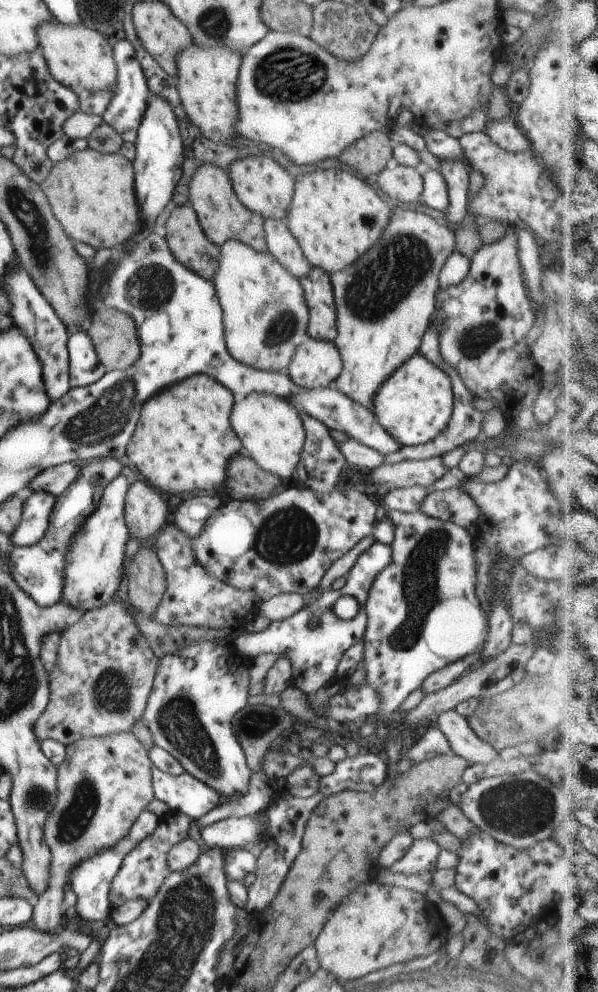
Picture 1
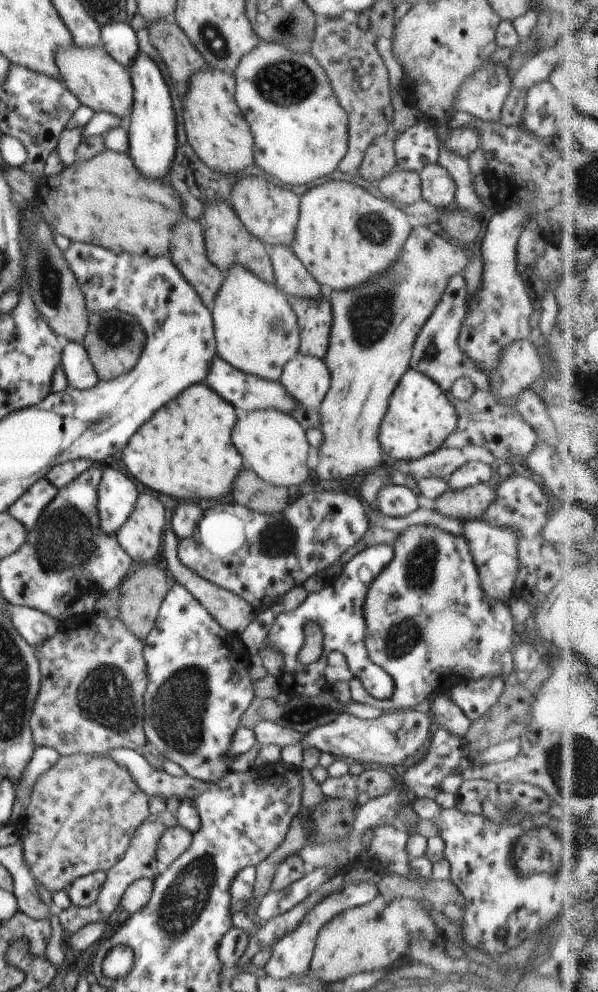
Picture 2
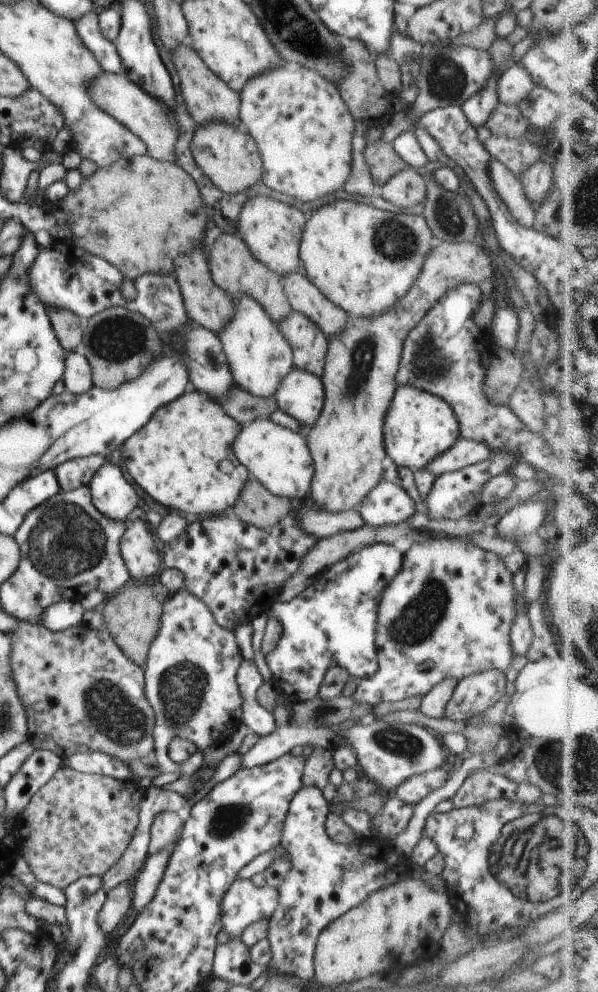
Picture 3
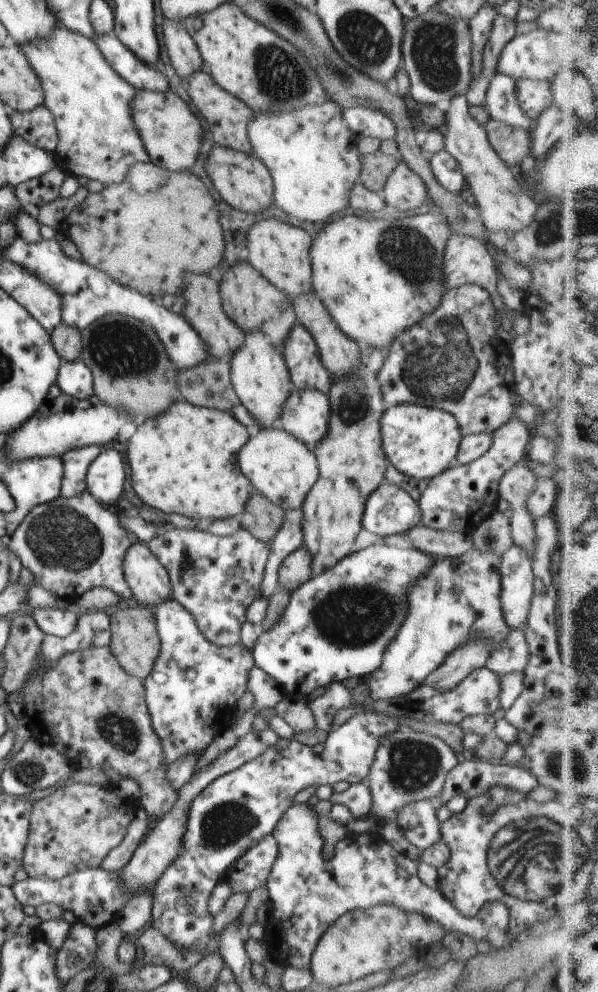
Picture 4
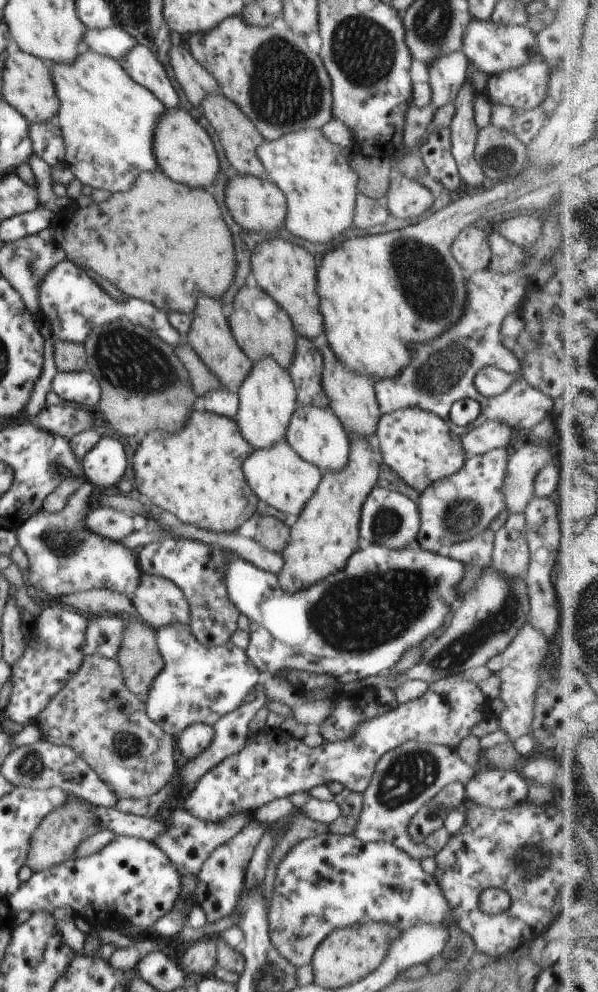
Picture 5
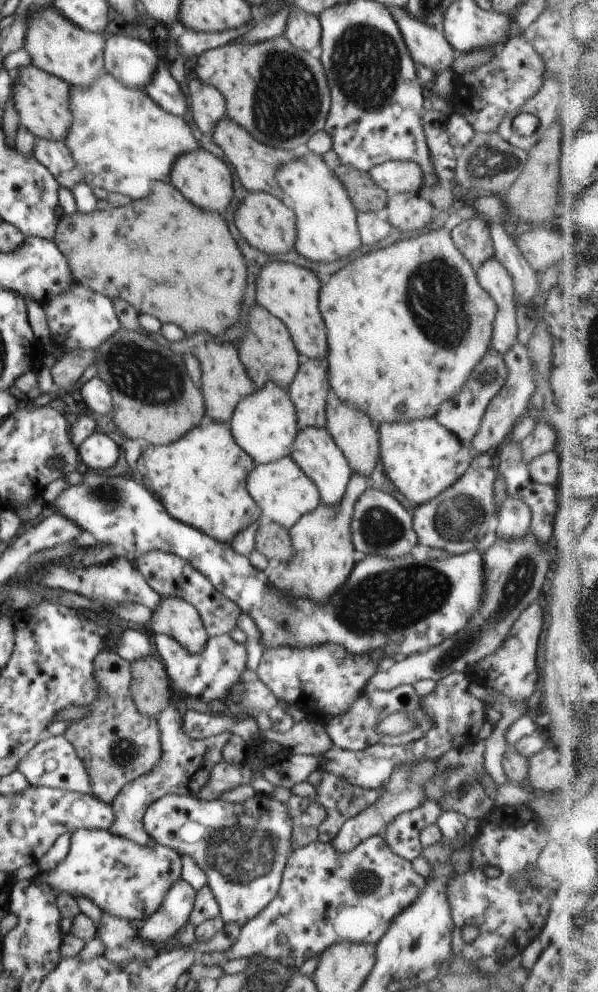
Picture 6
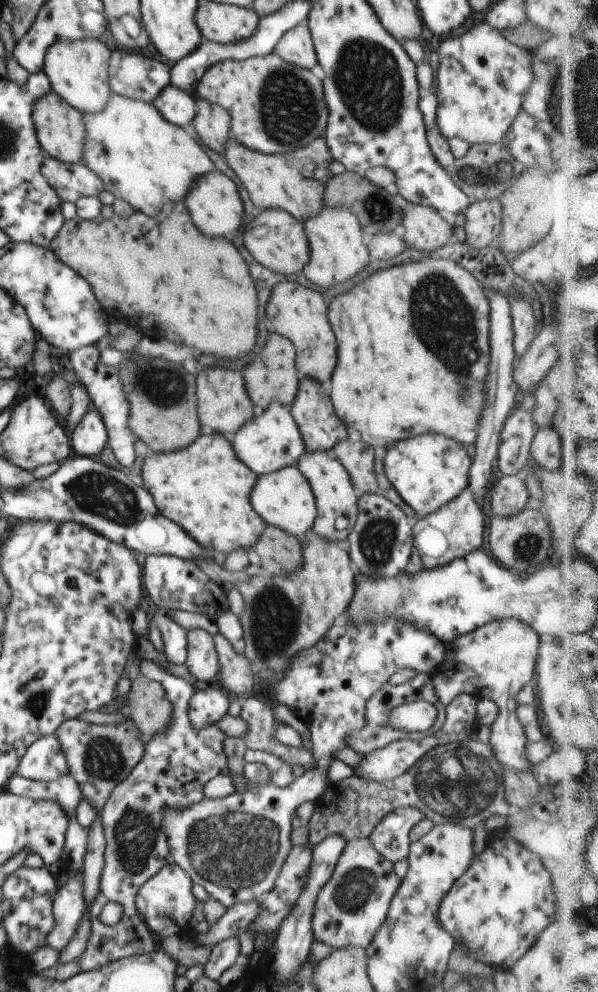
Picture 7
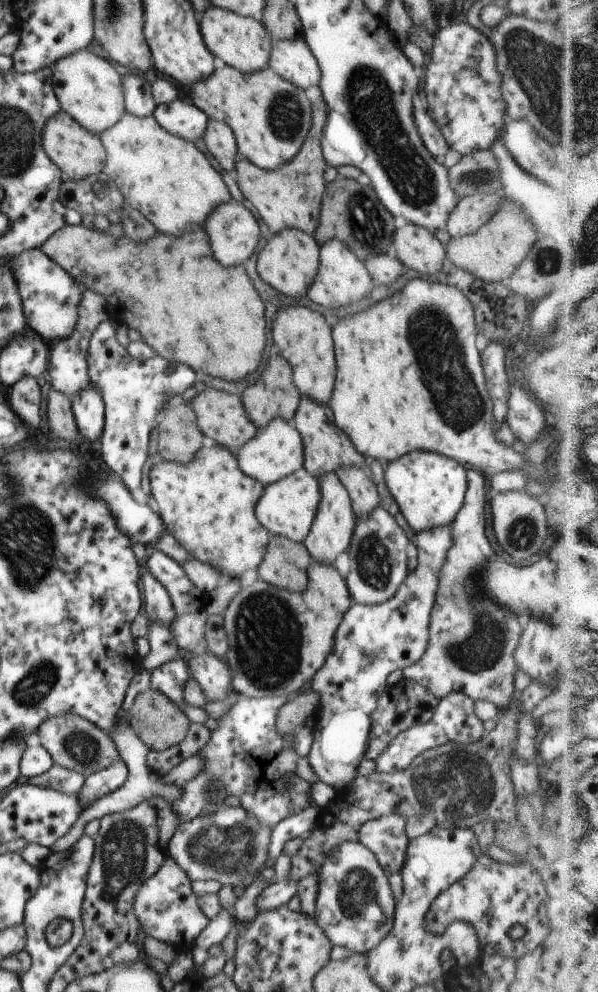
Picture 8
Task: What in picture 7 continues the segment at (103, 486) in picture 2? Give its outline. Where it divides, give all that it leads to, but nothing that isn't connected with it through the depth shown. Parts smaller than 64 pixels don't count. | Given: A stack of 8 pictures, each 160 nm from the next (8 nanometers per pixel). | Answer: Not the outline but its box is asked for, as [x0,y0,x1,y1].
[69,409,107,457]

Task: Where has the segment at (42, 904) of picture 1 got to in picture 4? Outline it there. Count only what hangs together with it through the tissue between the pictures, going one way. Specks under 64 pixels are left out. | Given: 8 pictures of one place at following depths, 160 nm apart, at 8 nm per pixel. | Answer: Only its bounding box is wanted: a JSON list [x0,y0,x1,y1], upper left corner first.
[22,782,136,881]

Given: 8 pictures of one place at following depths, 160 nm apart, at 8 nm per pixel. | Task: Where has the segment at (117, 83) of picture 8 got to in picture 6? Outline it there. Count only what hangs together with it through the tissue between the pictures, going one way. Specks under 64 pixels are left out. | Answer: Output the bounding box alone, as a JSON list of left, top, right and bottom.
[22,5,105,87]

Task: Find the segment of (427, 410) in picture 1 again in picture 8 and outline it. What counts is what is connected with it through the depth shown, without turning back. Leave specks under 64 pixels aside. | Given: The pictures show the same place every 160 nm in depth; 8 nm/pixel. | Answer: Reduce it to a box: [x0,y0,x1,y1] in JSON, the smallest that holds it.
[384,451,466,532]

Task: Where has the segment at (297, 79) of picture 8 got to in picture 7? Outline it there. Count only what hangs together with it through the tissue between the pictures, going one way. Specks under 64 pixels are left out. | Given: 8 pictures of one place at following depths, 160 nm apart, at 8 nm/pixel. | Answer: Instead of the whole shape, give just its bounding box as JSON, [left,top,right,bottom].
[273,25,318,71]

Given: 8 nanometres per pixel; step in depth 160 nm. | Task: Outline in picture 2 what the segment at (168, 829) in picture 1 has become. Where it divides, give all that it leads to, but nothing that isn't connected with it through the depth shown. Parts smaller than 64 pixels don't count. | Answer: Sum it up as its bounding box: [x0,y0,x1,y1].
[56,810,177,940]

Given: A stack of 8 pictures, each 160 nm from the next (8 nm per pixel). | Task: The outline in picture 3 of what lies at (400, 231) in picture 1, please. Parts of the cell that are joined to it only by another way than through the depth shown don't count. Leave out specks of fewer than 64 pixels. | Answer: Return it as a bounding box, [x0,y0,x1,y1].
[304,240,492,513]

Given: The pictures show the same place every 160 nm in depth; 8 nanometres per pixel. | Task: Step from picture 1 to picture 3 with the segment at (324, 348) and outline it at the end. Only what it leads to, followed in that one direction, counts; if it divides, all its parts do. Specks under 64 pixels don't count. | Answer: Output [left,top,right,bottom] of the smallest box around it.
[273,366,324,430]

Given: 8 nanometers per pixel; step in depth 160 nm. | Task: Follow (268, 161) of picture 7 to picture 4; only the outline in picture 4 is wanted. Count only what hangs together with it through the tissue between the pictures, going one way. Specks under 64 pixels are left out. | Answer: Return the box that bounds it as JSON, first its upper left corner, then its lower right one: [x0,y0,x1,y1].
[186,69,253,154]

